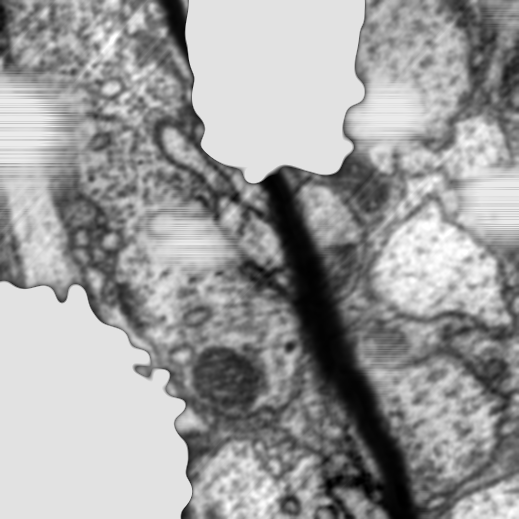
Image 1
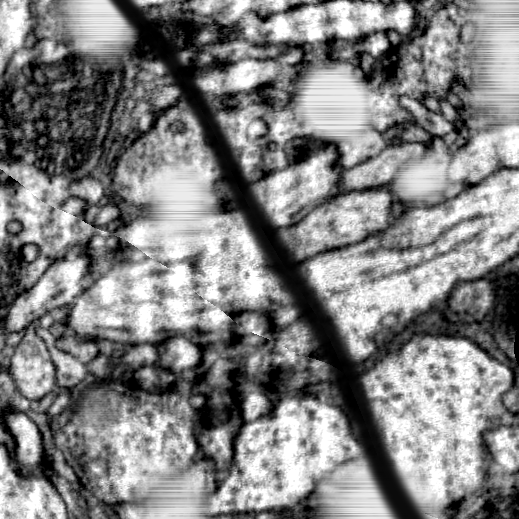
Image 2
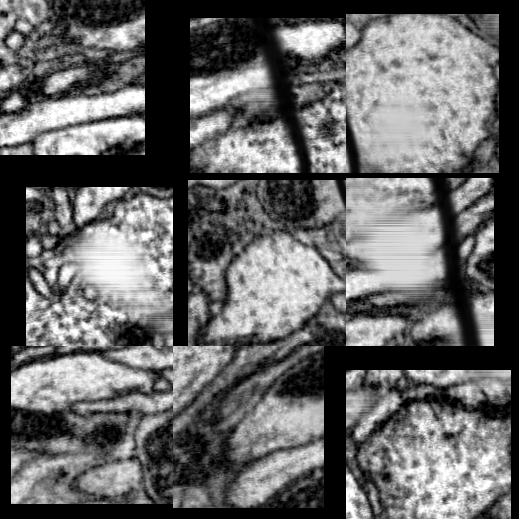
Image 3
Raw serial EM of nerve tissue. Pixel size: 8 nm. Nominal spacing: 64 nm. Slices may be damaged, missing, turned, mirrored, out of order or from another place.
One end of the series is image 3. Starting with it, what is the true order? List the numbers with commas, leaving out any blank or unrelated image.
3, 1, 2

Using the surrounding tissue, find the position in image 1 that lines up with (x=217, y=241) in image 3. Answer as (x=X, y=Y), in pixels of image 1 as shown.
(x=382, y=341)

